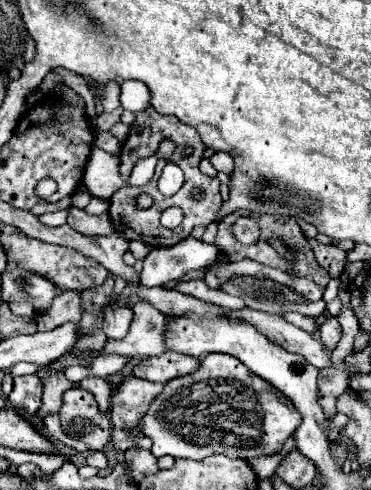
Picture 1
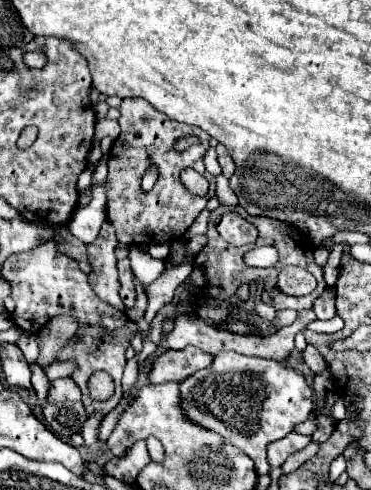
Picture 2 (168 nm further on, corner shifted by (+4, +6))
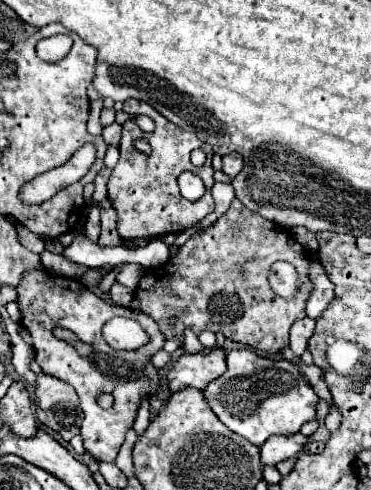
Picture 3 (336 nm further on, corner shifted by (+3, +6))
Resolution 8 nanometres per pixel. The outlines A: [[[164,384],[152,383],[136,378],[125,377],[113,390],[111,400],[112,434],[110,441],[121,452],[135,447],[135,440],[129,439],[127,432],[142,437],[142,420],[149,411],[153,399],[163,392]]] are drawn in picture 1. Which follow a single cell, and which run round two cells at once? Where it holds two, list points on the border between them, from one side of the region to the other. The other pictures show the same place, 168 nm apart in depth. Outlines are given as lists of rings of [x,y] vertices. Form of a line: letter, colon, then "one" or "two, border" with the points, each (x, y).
A: one

